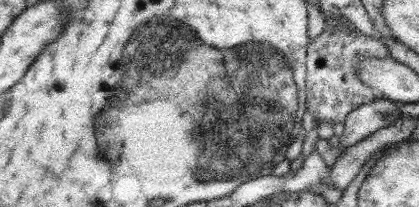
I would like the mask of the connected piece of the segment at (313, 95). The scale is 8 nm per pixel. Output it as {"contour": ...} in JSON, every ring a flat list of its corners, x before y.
{"contour":[[340,21,336,27,326,27,315,40,307,45,307,111,312,113,317,122,331,124,344,123,346,115,369,99,380,97,374,88,367,87,357,76,357,65,363,59,387,59,390,51,381,40,367,36,353,28,351,24]]}

